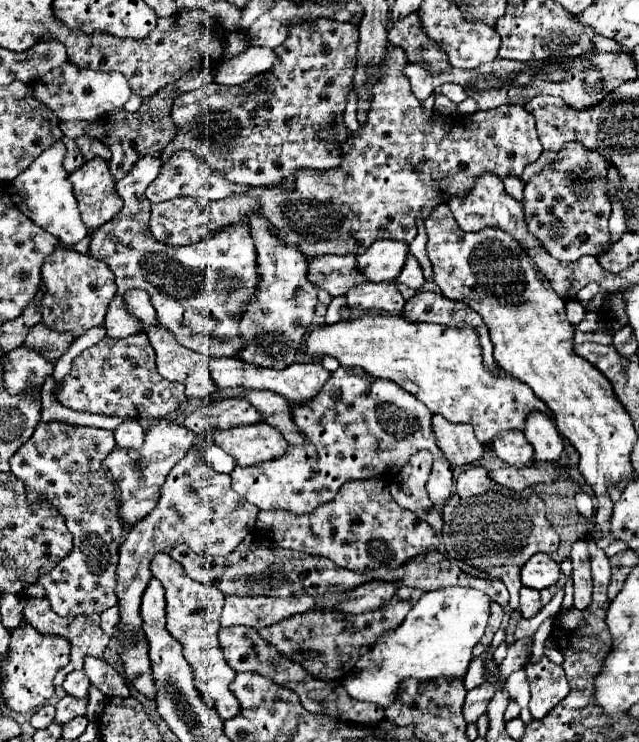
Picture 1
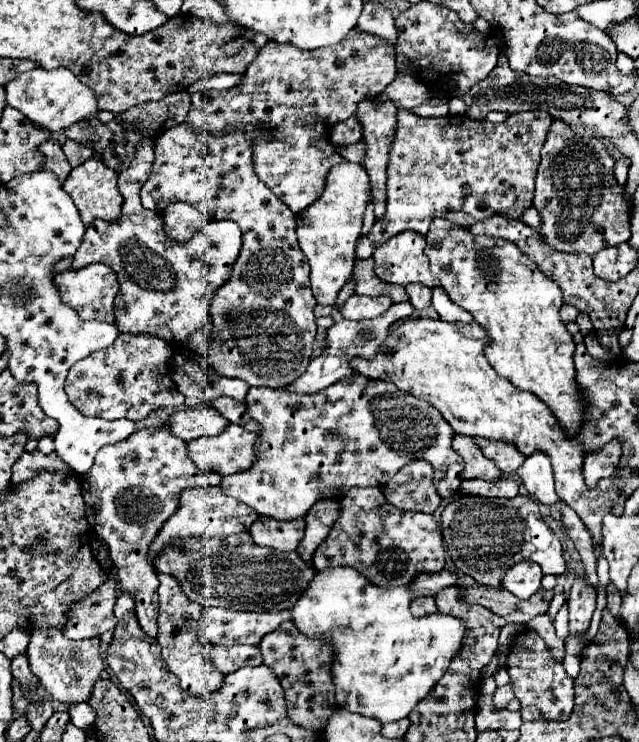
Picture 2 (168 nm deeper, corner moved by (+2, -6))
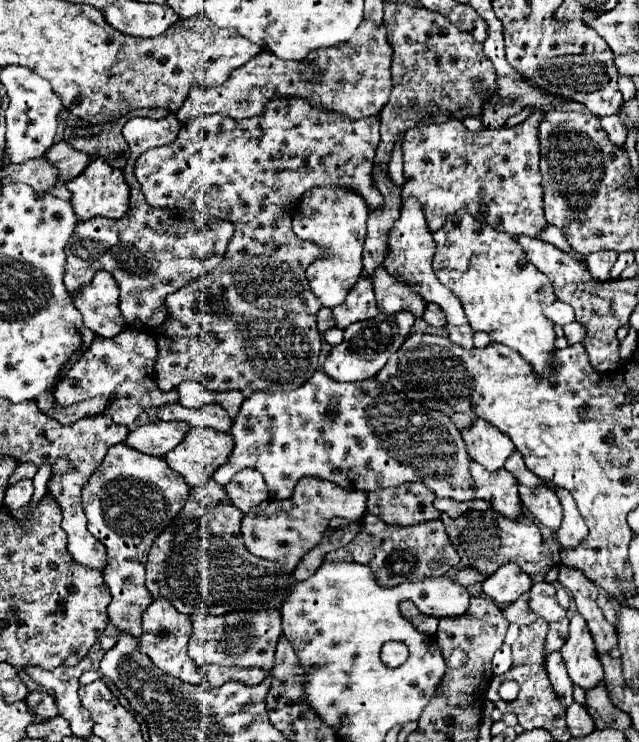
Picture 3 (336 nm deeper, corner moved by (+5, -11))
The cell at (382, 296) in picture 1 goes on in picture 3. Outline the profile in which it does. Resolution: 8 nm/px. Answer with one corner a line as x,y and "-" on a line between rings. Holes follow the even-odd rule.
362,276
348,292
346,300
332,310
336,328
344,330
348,324
360,322
374,318
378,314
376,300
374,300
374,290
372,290
372,280
368,276

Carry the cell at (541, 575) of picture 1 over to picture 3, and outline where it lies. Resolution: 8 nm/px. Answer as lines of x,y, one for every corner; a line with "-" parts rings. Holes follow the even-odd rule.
516,564
500,566
484,584
482,592
490,596
496,604
512,604
530,588
530,576
522,572

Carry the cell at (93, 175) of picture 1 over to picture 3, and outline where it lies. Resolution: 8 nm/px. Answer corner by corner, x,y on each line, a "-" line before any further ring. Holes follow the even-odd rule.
94,158
88,168
76,178
66,182
68,190
72,192
72,208
80,220
90,220
96,216
104,218
122,218
130,204
130,186
126,184
120,170
112,168
110,164
104,164
104,160

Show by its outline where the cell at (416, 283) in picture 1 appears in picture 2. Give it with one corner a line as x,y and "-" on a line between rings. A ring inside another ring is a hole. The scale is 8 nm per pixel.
409,283
409,285
405,285
405,291
415,309
421,311
431,305
431,289
429,287
423,287
421,283

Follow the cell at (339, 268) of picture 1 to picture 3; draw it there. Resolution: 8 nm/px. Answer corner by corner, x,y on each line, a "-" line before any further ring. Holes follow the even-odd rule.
384,268
376,270
372,284
374,284
376,302
378,302
380,312
394,314
394,312
406,310
406,312
412,312
414,318
422,318
426,310
426,300
418,296
416,292
412,292
408,284
392,278

